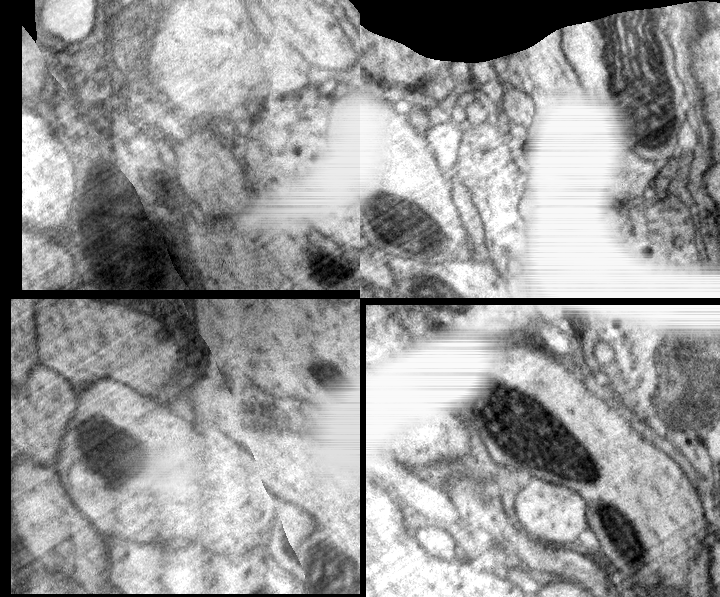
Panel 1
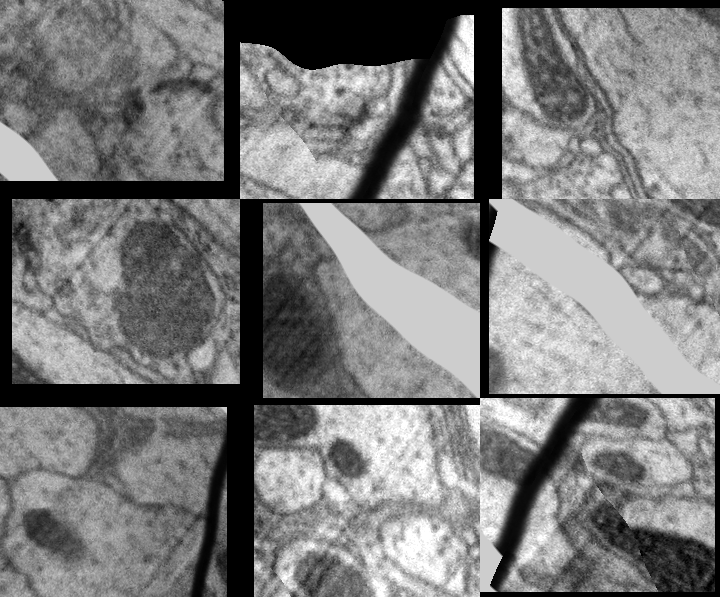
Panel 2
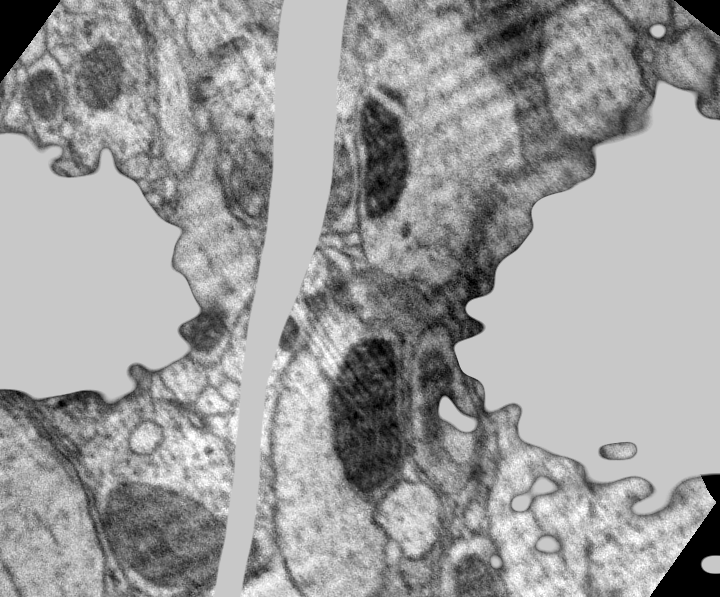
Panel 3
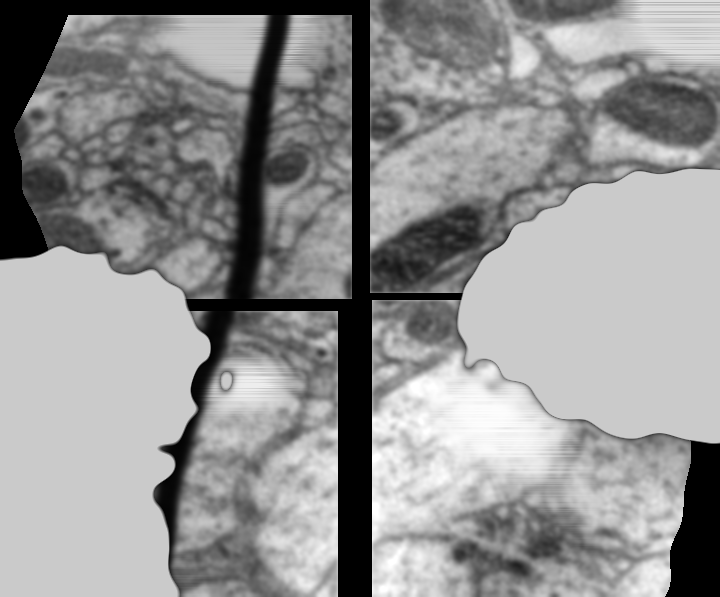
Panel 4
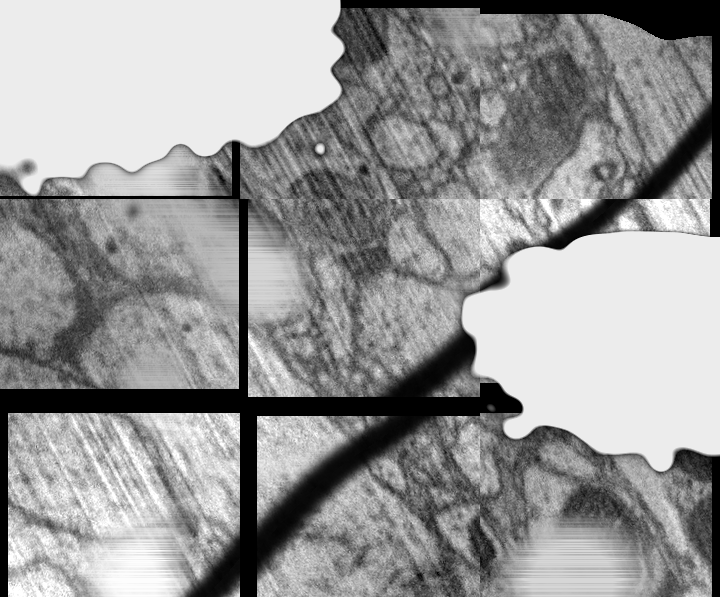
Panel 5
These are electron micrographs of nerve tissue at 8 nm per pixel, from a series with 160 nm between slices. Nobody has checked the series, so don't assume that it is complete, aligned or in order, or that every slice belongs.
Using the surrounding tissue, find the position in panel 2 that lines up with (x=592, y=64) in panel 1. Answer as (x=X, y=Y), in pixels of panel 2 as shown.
(x=463, y=30)

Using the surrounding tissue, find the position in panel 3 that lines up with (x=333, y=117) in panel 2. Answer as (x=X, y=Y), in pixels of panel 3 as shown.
(x=139, y=138)

